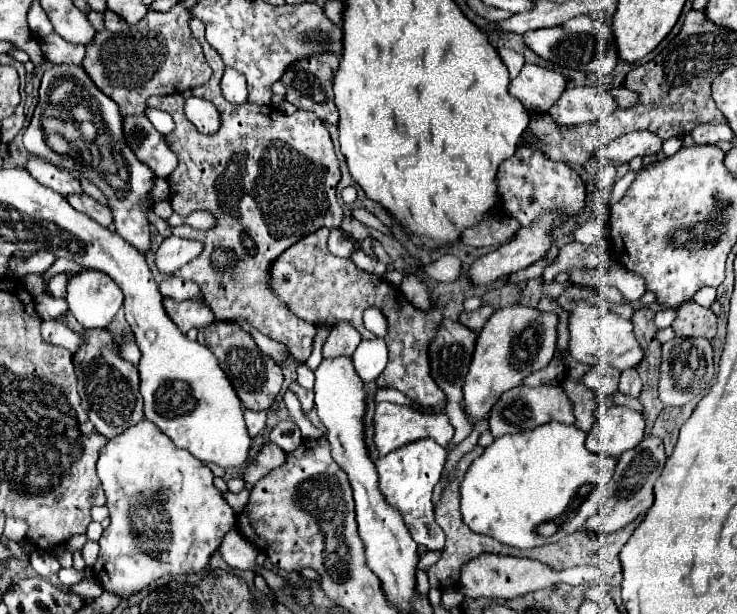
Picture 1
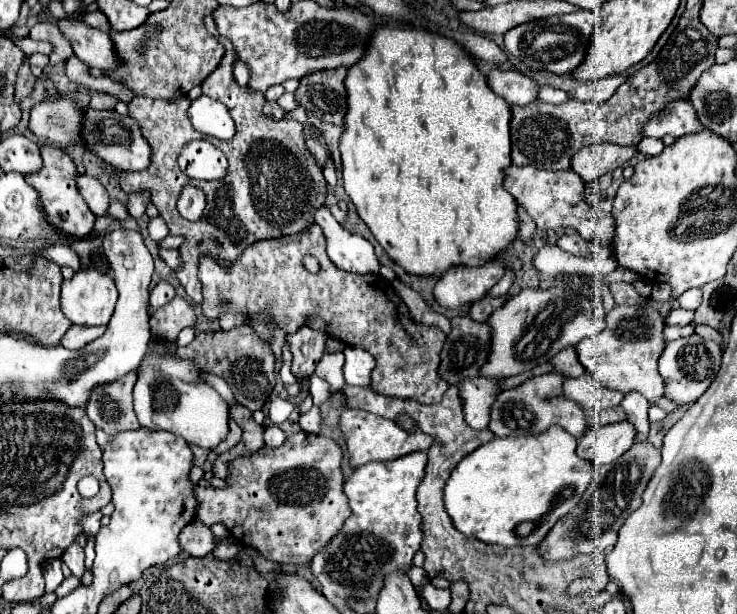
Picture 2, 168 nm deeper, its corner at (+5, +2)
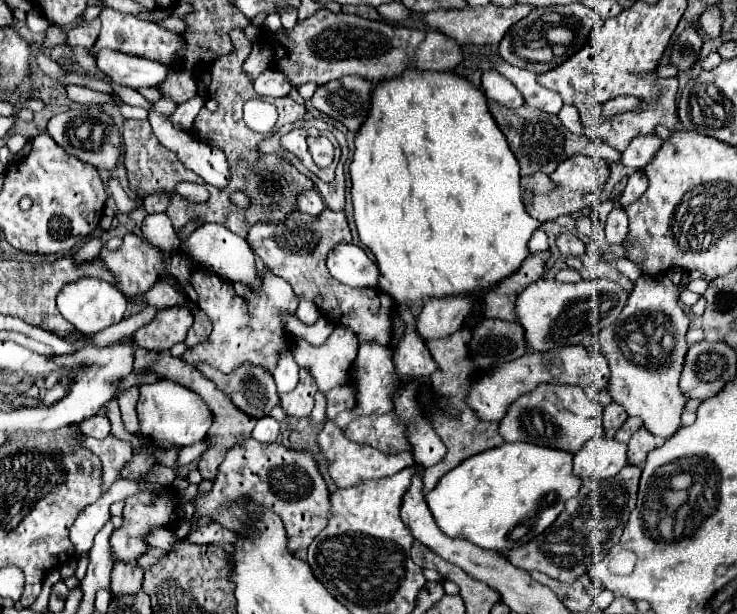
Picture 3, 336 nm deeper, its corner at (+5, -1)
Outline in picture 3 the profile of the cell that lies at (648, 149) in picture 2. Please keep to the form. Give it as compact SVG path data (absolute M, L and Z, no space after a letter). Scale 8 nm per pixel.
M647 134L647 136L635 136L627 150L621 154L621 162L633 170L643 170L649 162L649 158L653 158L653 152L657 152L661 146L661 140L655 134Z

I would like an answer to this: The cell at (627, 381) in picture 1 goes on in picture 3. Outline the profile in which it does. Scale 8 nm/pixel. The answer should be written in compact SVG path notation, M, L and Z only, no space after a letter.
M639 430L631 442L629 442L629 450L627 450L627 464L631 466L643 466L647 454L655 448L655 438L647 432L647 430Z

